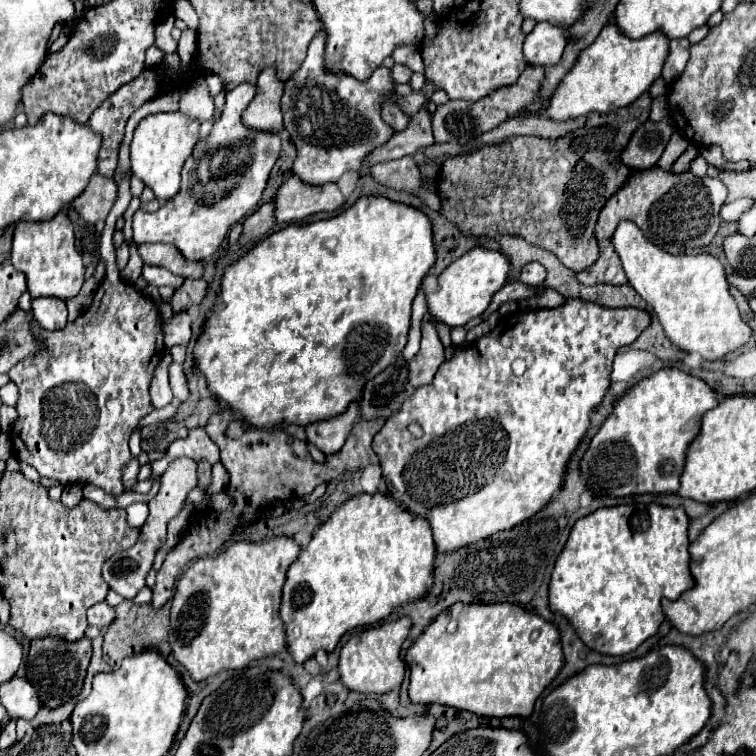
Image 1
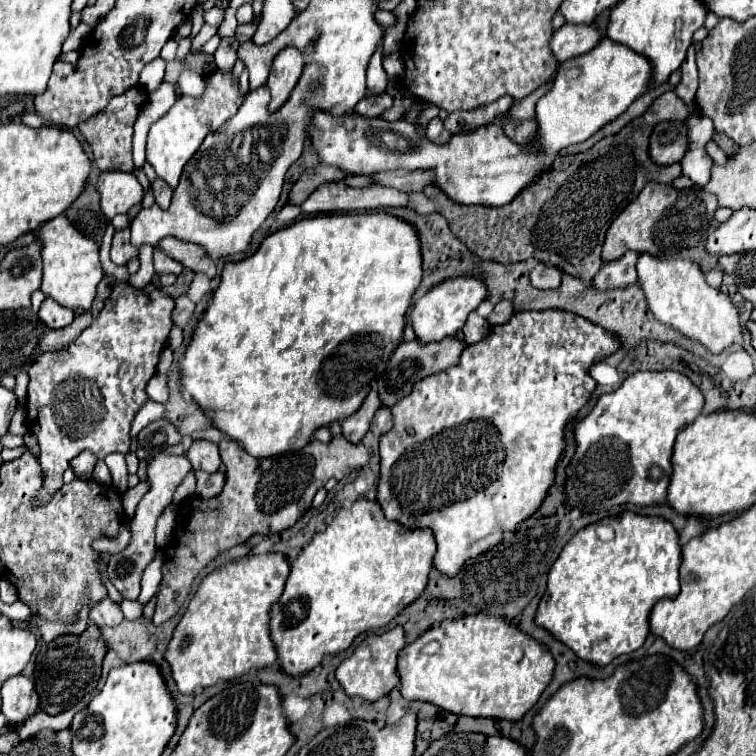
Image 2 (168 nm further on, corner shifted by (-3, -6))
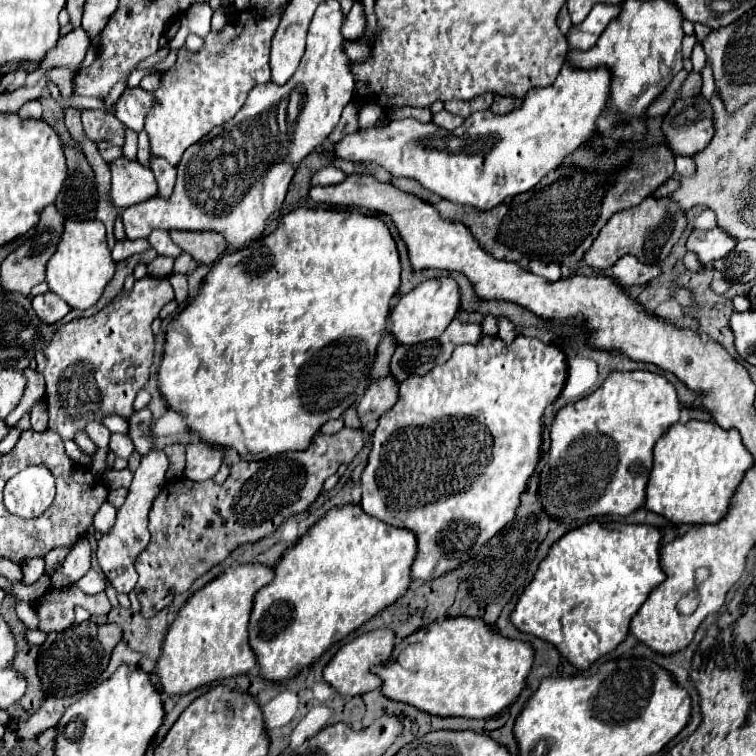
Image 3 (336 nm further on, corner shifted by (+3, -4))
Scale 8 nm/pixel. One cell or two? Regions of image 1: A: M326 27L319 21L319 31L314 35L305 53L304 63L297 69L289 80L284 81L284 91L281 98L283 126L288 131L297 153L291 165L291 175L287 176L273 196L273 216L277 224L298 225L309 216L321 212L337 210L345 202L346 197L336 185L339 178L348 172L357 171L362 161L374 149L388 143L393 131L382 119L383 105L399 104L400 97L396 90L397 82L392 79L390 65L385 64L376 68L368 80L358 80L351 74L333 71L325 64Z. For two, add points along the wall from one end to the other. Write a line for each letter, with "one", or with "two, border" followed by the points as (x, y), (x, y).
A: two, border (291, 175), (308, 184), (335, 183)

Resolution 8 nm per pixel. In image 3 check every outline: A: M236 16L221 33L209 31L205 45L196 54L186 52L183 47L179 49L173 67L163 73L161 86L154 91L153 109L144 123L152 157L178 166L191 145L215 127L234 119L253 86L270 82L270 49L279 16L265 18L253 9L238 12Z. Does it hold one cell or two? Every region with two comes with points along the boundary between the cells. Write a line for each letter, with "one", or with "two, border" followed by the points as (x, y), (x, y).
A: one

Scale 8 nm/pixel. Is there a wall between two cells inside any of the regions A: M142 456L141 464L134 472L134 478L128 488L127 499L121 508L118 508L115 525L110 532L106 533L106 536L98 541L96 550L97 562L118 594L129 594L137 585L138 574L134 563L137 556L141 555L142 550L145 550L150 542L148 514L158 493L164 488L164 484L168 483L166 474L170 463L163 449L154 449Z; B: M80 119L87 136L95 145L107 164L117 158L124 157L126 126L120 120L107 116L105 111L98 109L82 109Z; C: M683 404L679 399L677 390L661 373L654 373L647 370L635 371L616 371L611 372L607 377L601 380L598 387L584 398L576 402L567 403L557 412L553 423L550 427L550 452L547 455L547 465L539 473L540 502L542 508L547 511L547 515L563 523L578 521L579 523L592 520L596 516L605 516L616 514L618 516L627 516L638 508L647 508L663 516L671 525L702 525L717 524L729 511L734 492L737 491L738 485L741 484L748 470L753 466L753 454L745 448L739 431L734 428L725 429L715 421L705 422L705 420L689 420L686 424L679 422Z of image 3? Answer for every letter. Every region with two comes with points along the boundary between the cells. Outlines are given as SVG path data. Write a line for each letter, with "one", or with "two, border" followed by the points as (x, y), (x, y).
A: one
B: two, border (97, 144), (107, 141), (121, 149)
C: two, border (678, 422), (654, 444), (652, 449), (652, 468), (645, 488), (644, 506)

